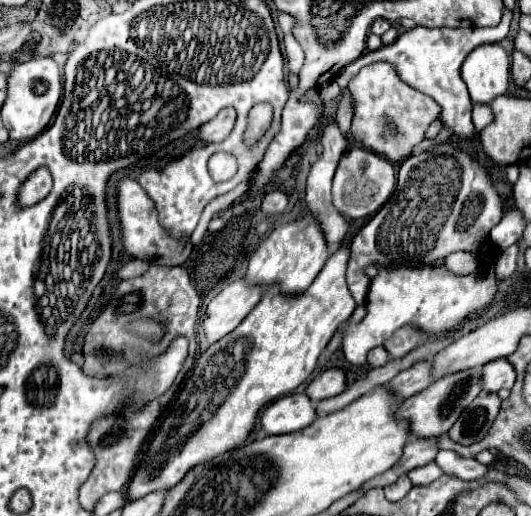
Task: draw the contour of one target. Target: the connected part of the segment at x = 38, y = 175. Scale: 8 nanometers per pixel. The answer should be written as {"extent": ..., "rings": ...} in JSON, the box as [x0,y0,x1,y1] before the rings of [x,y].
{"extent":[18,167,52,207],"rings":[[[38,167],[32,171],[32,175],[22,183],[18,191],[18,205],[20,207],[32,207],[38,201],[42,201],[52,189],[52,175],[46,167]]]}

